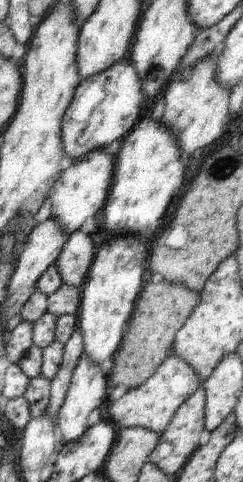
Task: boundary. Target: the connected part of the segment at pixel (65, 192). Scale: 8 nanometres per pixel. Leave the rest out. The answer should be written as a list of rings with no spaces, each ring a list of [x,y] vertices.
[[[105,149],[96,150],[84,158],[75,158],[67,162],[49,196],[52,202],[50,218],[58,220],[64,232],[72,236],[88,218],[98,219],[96,214],[100,208],[105,208],[112,188],[112,178],[115,178],[115,162],[116,157],[108,154]]]

